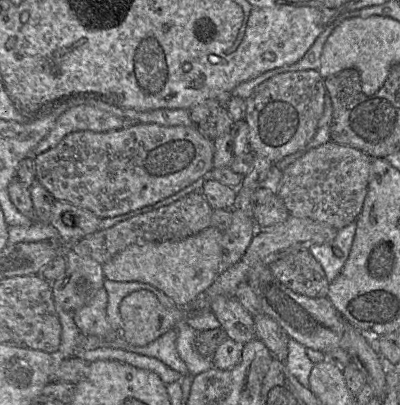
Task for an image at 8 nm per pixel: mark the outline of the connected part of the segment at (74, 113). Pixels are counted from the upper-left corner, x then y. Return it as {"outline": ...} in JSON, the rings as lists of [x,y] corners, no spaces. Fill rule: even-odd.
{"outline":[[[78,105],[67,109],[56,120],[49,133],[36,145],[32,151],[35,157],[42,152],[56,146],[66,135],[90,130],[105,132],[129,127],[136,121],[126,117],[119,117],[115,113],[94,105]]]}

